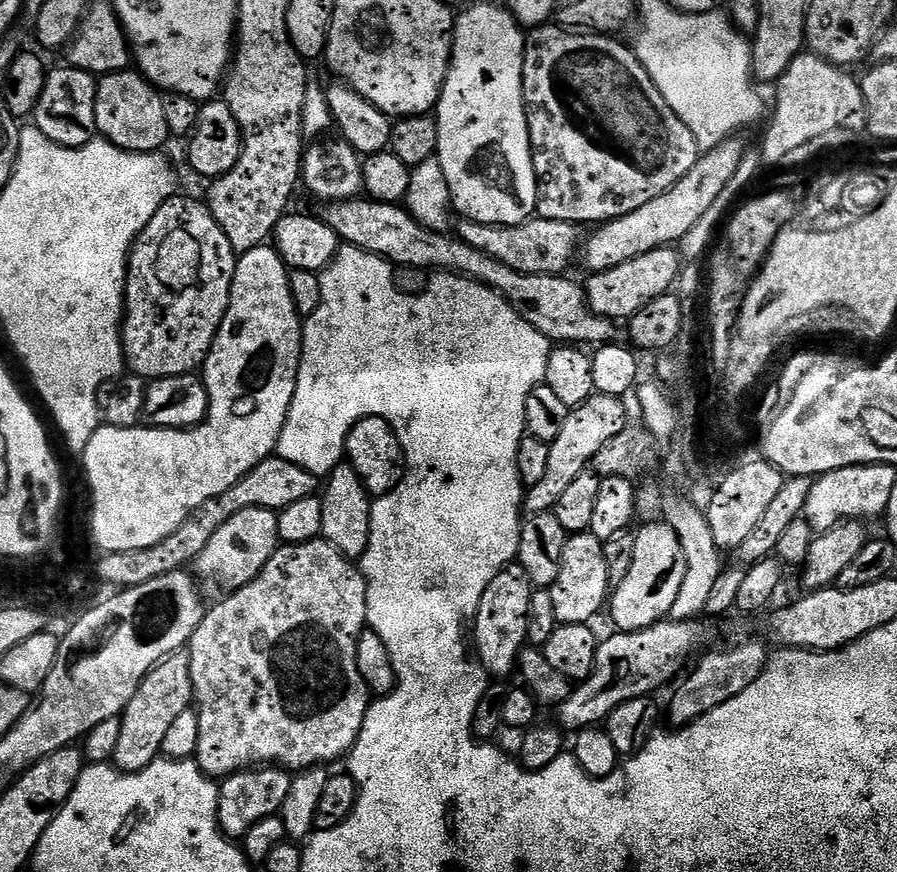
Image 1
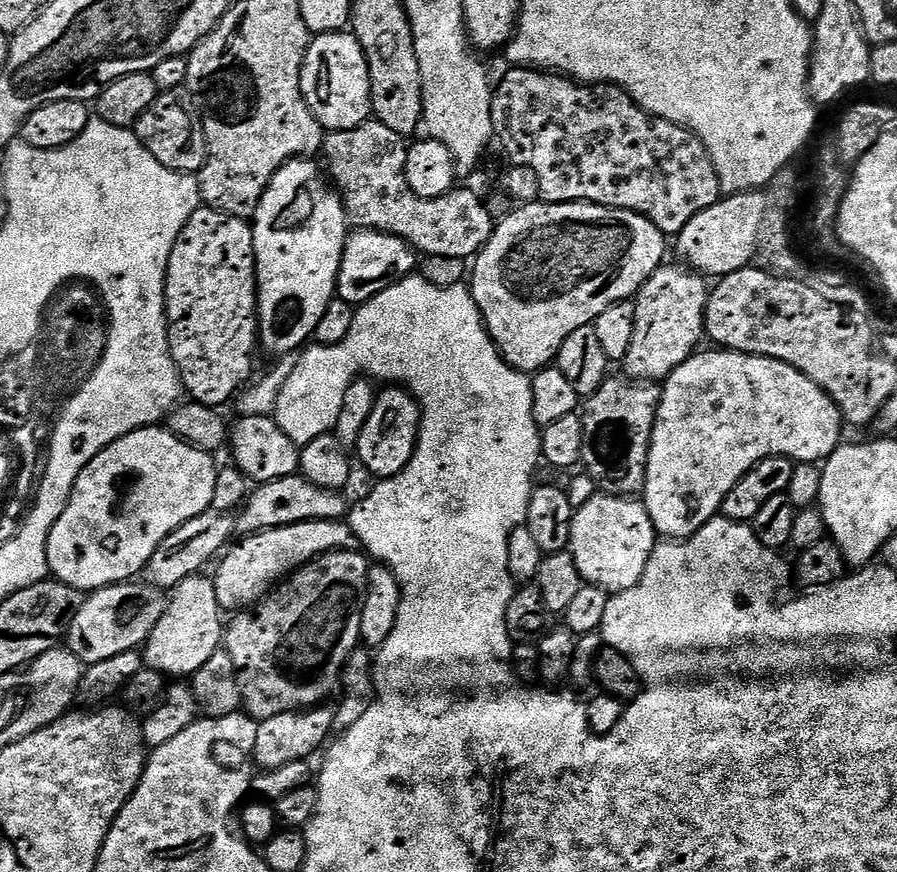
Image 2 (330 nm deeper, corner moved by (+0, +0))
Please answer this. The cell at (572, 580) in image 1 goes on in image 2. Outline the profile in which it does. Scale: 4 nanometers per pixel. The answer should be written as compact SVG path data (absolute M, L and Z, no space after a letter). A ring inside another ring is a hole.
M603 494L593 495L591 498L593 500L588 500L580 509L576 512L576 517L572 520L572 525L567 525L566 528L566 551L569 556L572 557L574 566L576 567L576 573L580 580L583 581L585 585L599 588L601 592L605 594L623 594L626 590L630 590L639 580L642 578L642 574L646 570L646 562L652 557L653 550L658 546L657 537L652 531L652 526L648 522L648 513L644 511L643 503L636 502L636 505L632 508L632 500L628 498L621 498L618 496L605 496Z

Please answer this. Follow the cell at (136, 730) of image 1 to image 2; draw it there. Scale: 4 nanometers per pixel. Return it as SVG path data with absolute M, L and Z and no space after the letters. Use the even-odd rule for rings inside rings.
M208 574L186 578L177 588L171 589L172 601L167 601L158 626L148 636L142 648L144 663L161 677L195 676L212 656L217 655L226 631L225 621L220 621L222 610L216 605L216 585ZM152 667L152 668L150 668Z

